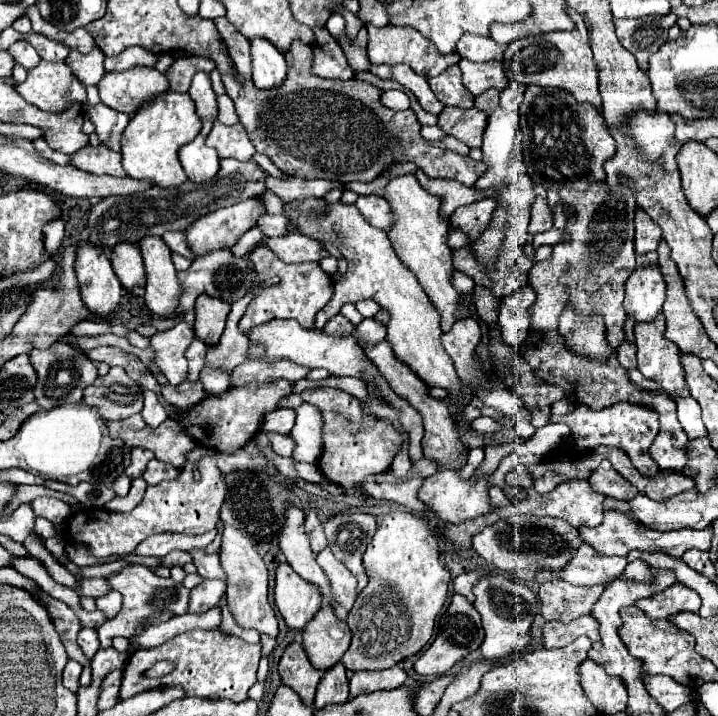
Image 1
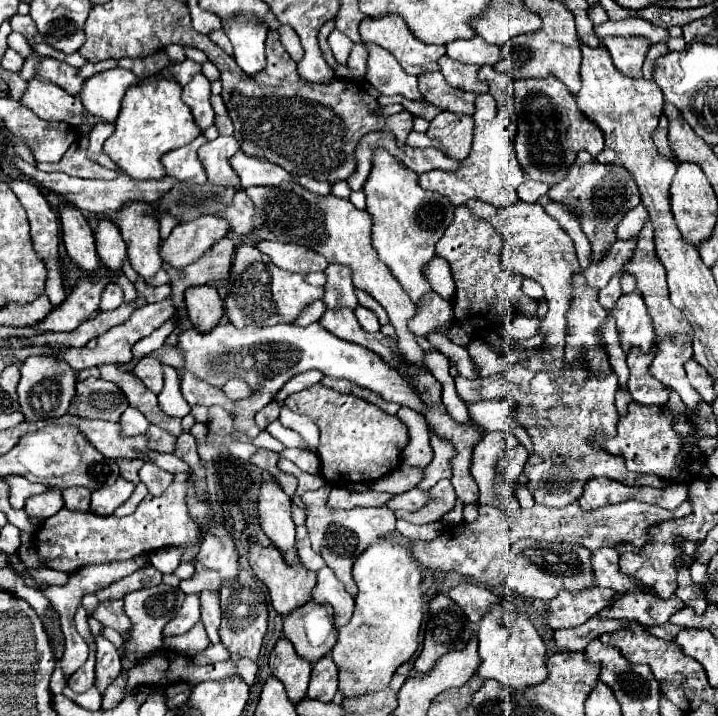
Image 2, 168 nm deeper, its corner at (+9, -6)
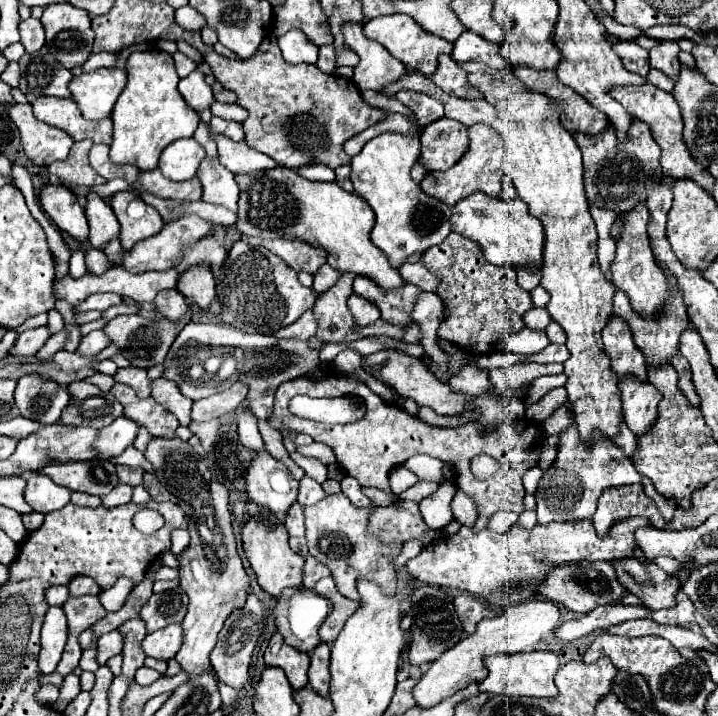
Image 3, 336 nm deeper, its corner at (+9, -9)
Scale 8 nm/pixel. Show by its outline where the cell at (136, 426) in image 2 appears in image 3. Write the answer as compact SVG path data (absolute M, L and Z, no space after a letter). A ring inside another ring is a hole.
M119 417L109 427L103 427L93 443L93 449L97 451L99 459L111 459L121 455L125 447L133 445L137 429L139 425L127 417Z

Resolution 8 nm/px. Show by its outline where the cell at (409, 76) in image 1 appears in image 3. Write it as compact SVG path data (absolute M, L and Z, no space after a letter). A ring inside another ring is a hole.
M345 23L341 31L345 35L345 43L359 55L353 75L353 81L359 89L381 91L405 75L403 63L397 61L383 45L365 37L359 23Z

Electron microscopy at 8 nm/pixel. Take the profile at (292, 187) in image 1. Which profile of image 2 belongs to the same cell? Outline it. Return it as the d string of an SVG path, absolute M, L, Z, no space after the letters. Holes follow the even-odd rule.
M237 152L233 156L233 170L241 178L243 188L251 186L279 186L281 182L293 182L293 176L285 172L283 168L277 168L275 164L269 164L267 160L257 160L253 156L245 156L243 152Z

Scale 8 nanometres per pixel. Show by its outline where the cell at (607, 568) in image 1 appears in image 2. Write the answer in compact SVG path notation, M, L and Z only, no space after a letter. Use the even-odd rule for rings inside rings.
M597 548L591 554L593 582L601 588L611 588L615 592L633 592L637 582L629 580L619 572L619 554L613 548Z

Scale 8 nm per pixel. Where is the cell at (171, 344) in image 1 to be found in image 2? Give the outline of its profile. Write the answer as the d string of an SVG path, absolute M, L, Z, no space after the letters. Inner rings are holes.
M155 356L141 358L141 362L133 368L133 374L139 376L151 392L159 394L163 390L163 362L159 358Z

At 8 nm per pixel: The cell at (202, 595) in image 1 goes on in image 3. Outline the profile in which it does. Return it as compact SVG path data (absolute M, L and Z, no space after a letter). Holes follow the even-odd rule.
M179 623L163 627L155 633L149 633L143 639L143 651L147 657L153 659L173 659L181 647L181 639L183 639L183 629Z

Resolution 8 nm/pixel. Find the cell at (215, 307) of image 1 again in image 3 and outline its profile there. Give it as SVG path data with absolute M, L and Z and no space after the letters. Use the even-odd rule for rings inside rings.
M197 265L191 267L189 271L185 271L179 281L177 281L177 289L195 305L199 305L201 309L207 309L209 303L215 297L215 279L213 273L207 265Z

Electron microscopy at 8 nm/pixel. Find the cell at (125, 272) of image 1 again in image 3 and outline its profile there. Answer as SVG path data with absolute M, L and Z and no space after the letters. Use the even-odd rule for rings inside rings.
M89 193L87 195L87 205L85 205L85 215L89 221L89 241L93 247L103 249L103 245L119 237L119 221L111 209L109 203L105 203L103 197Z

